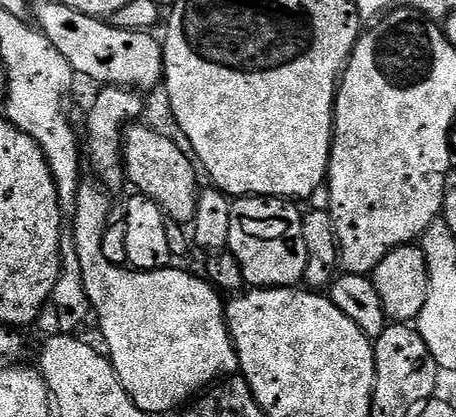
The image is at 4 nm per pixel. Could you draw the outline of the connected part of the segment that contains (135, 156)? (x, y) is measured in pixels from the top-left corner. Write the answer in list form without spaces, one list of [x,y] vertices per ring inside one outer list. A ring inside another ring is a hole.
[[[138,122],[125,129],[122,138],[122,163],[128,166],[129,183],[131,180],[138,187],[135,189],[139,193],[155,200],[167,217],[174,219],[180,226],[186,226],[196,214],[200,183],[198,184],[199,173],[196,171],[195,161],[188,155],[187,149],[179,144],[169,140],[164,133],[157,132],[154,128],[145,128],[142,122]]]

